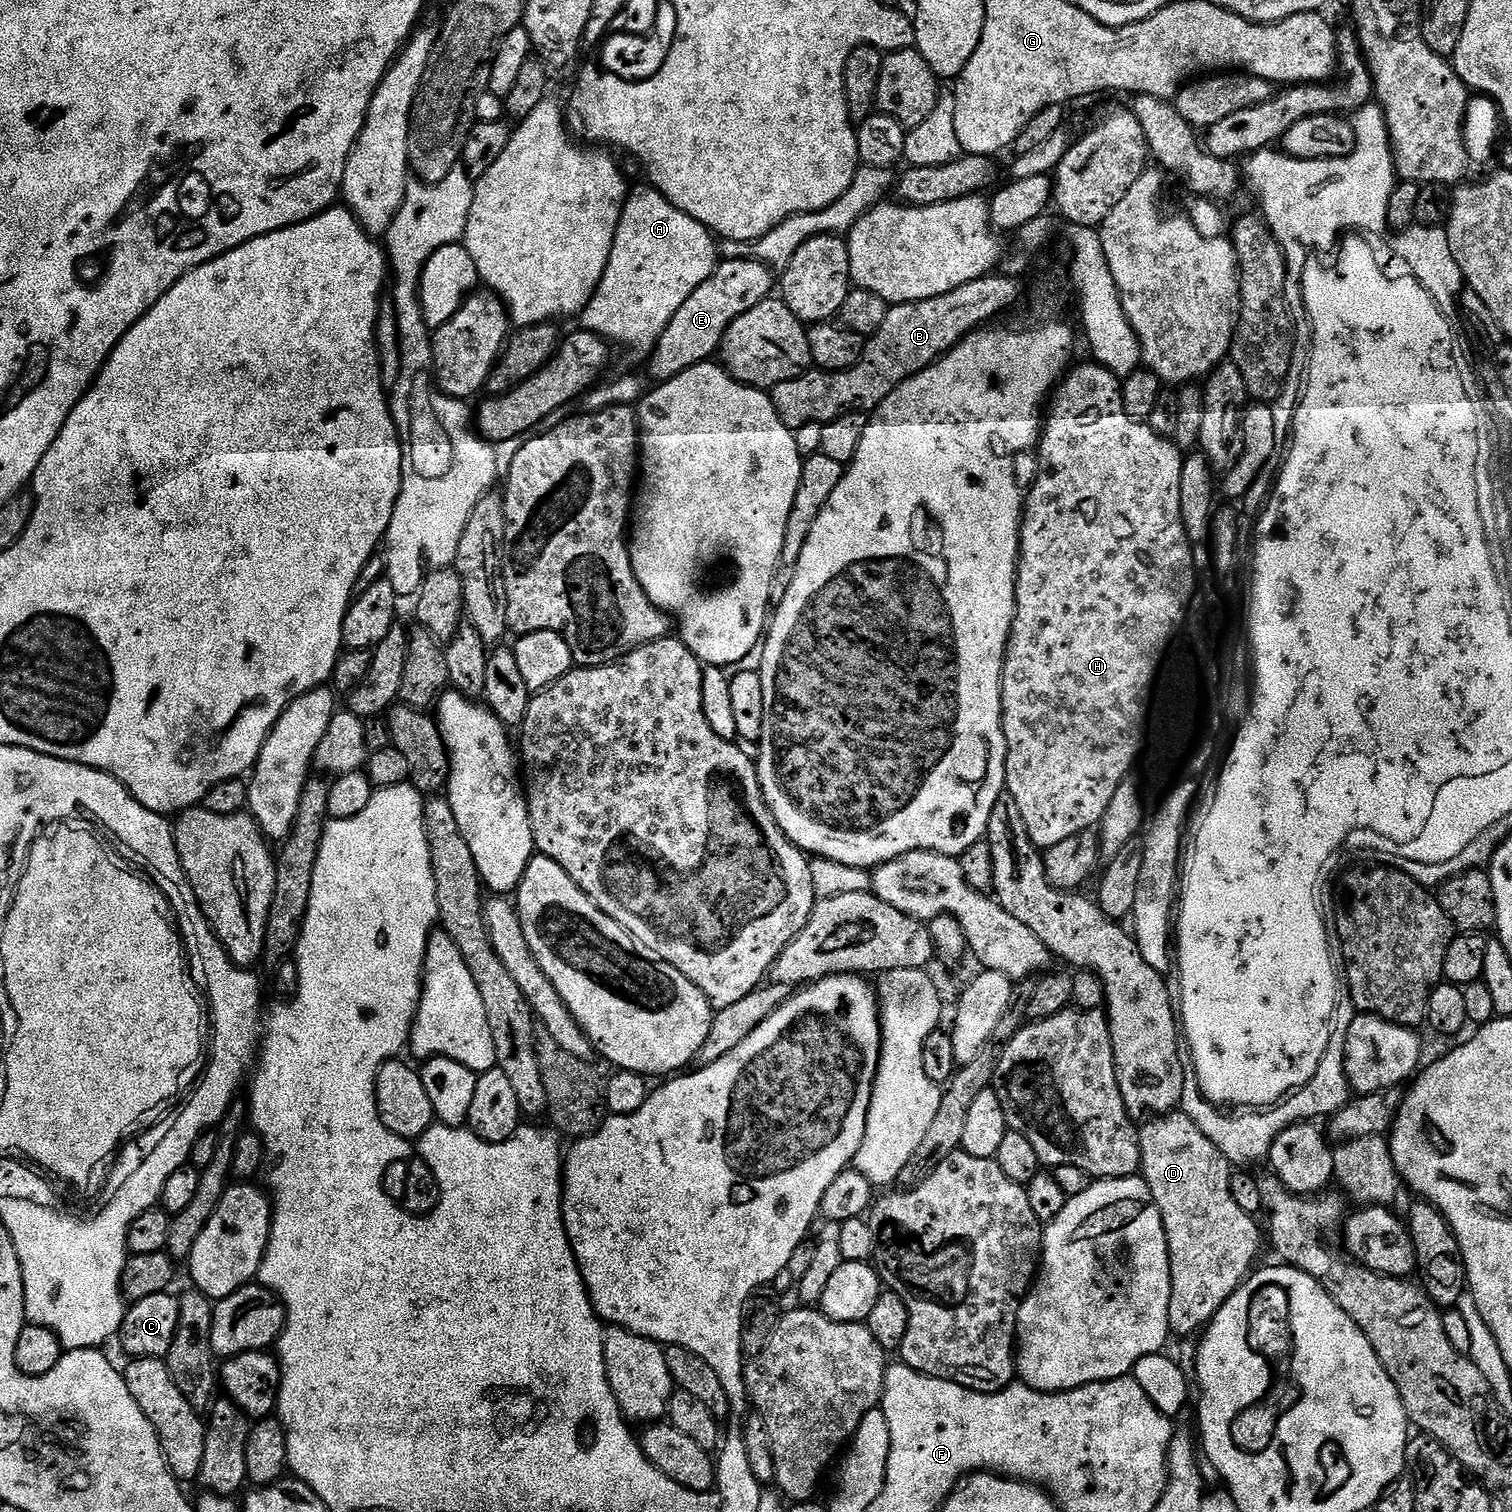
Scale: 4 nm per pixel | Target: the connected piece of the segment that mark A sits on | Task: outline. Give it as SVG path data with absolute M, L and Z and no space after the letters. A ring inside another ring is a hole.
M633 187L628 193L628 201L624 204L622 218L614 234L614 246L610 250L602 282L578 320L579 323L584 323L581 324L583 331L598 334L603 340L613 345L621 344L632 352L648 354L656 347L666 326L670 326L670 318L678 314L682 302L686 302L686 298L690 298L690 294L694 294L694 290L698 290L698 286L702 286L702 282L706 282L706 278L710 278L710 274L716 269L718 240L706 226L702 226L702 222L678 210L678 206L671 204L655 188L643 187Z

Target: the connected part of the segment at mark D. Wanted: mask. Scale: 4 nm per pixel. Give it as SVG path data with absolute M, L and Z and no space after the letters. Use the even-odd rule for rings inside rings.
M1177 1110L1155 1117L1145 1123L1139 1133L1142 1178L1150 1186L1150 1194L1162 1214L1168 1239L1172 1279L1168 1331L1173 1337L1188 1336L1191 1332L1199 1333L1211 1322L1217 1310L1248 1279L1254 1268L1252 1263L1260 1252L1262 1228L1256 1225L1257 1221L1250 1214L1246 1214L1246 1210L1238 1206L1238 1202L1234 1202L1234 1194L1230 1190L1233 1165L1220 1153L1218 1146L1214 1146L1214 1142L1198 1130L1196 1123L1185 1112Z

